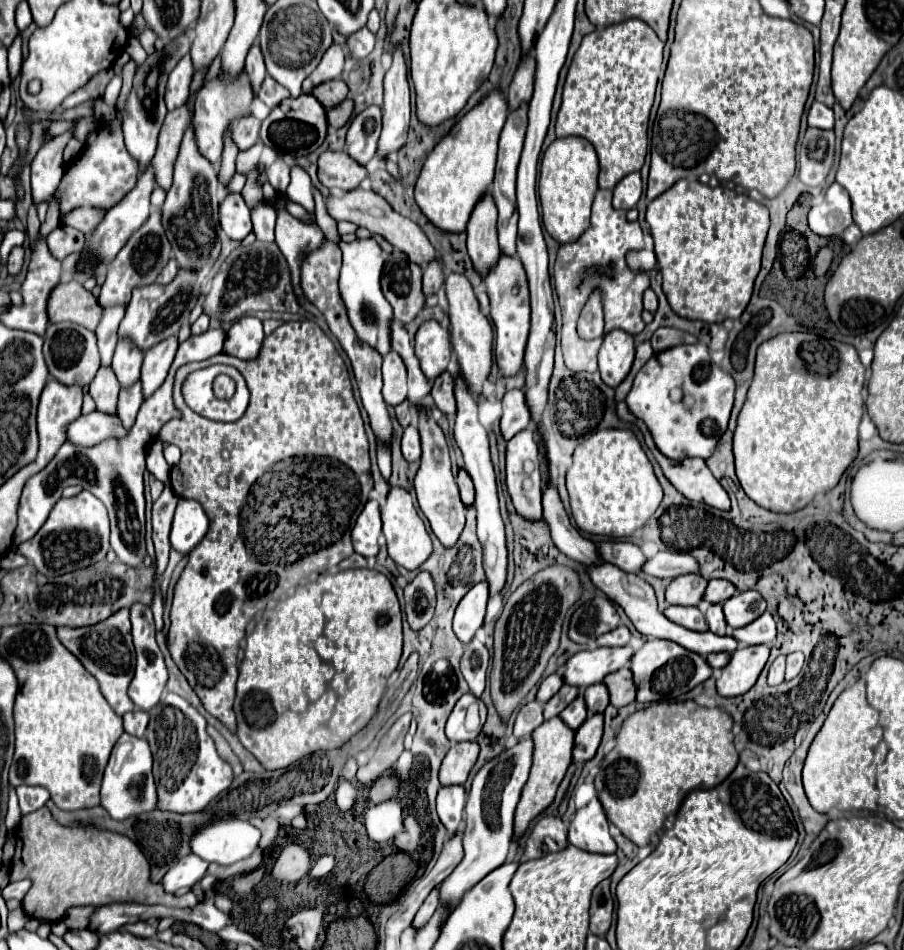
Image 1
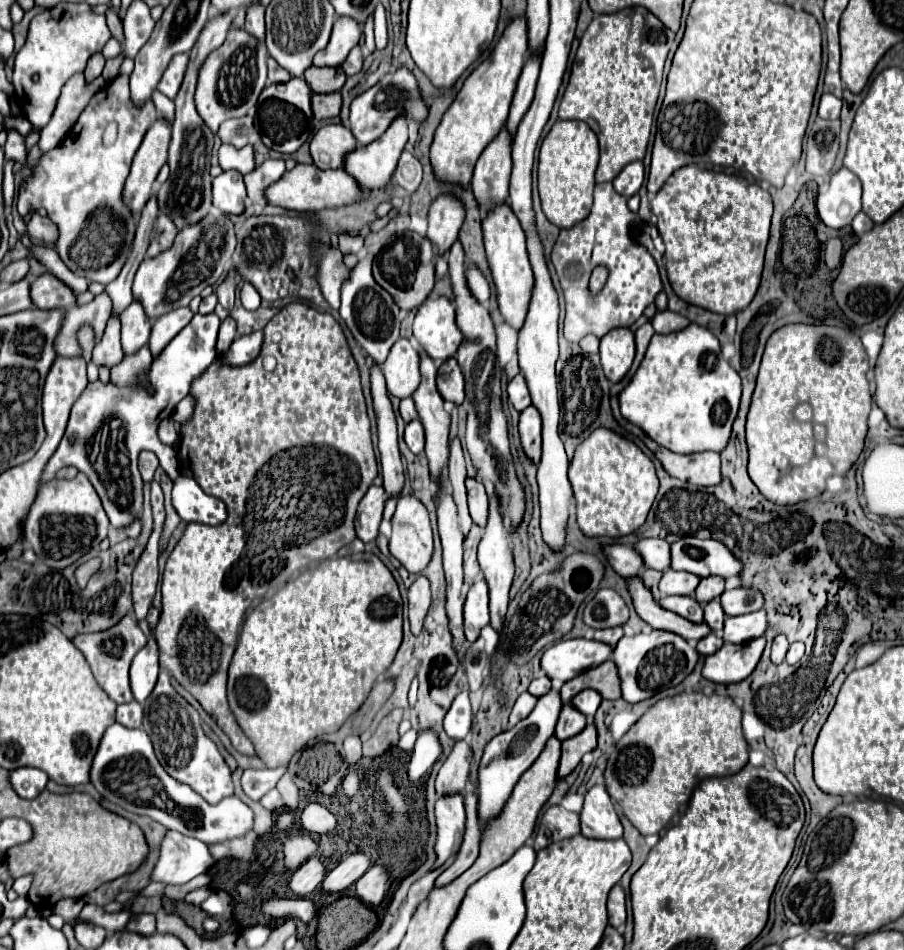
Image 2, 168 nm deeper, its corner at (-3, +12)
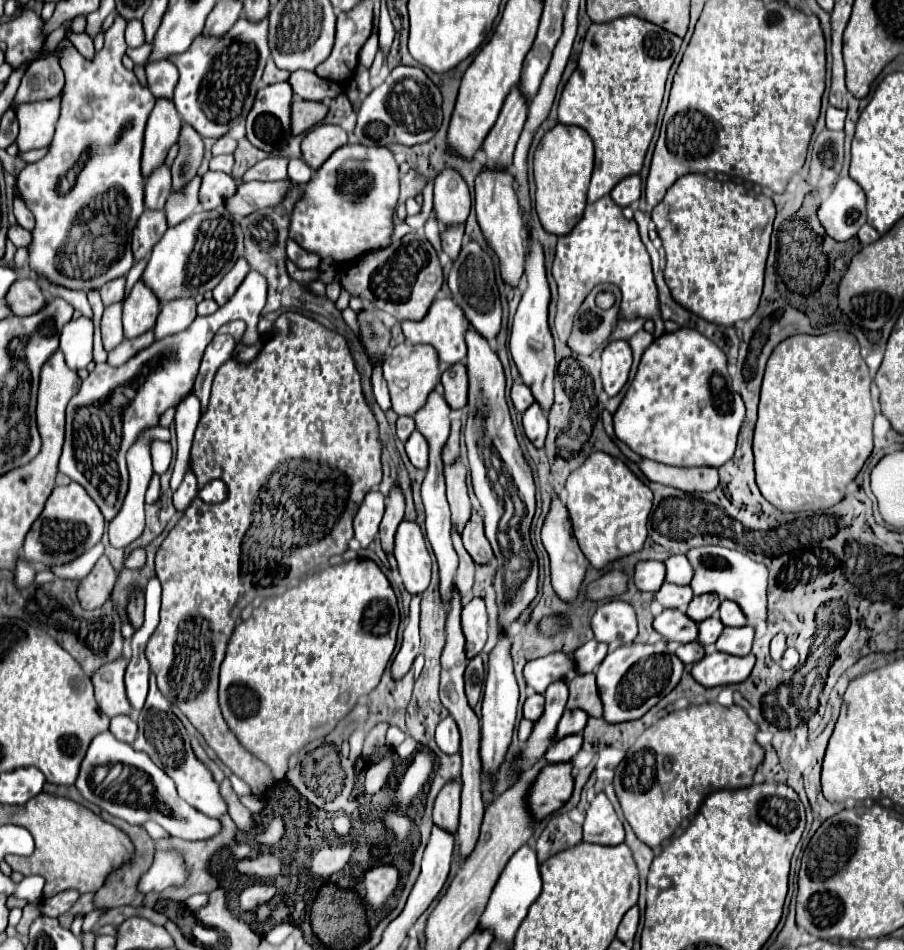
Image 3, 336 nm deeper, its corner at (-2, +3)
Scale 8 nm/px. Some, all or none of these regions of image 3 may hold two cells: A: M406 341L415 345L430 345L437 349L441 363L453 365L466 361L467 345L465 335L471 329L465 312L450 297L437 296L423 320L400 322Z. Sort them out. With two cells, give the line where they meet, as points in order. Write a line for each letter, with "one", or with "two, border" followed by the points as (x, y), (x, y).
A: one

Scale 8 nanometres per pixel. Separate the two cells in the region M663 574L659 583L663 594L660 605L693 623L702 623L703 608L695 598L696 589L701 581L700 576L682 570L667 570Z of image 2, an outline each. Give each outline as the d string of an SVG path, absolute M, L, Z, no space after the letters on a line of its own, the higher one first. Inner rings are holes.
M667 570L663 574L659 583L663 596L695 596L696 589L701 581L699 575L682 570Z
M663 596L659 603L662 605L662 607L664 607L664 609L670 610L673 613L678 613L678 615L685 617L685 619L692 621L693 623L703 622L703 608L701 603L698 603L695 596Z

